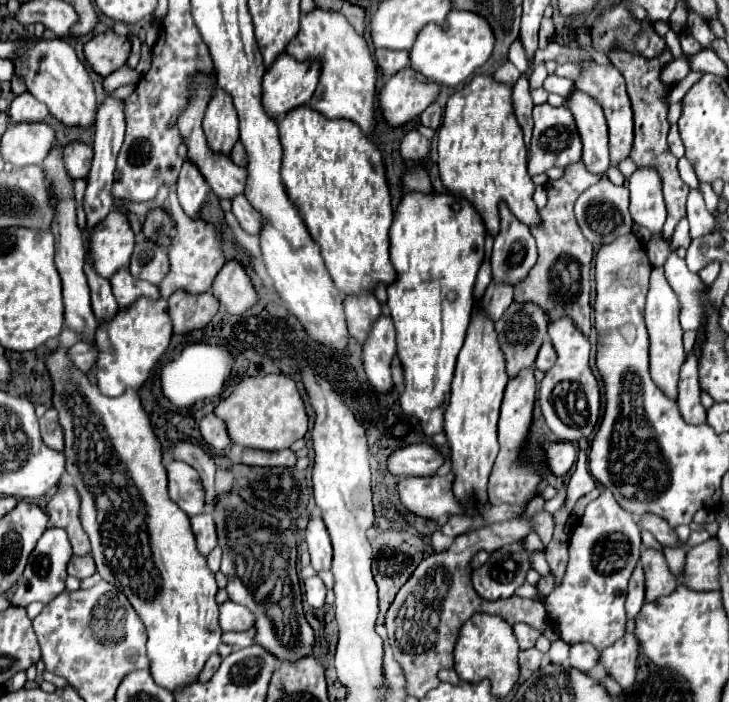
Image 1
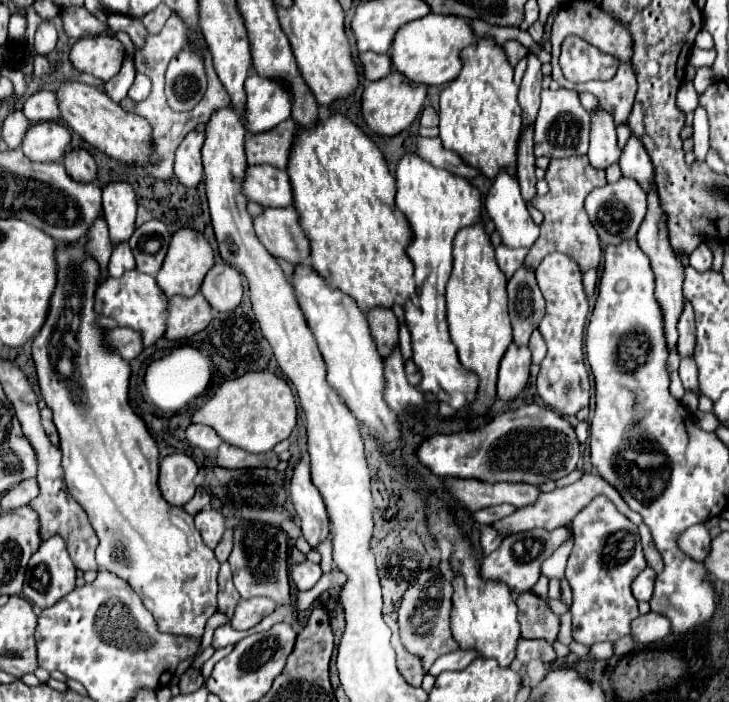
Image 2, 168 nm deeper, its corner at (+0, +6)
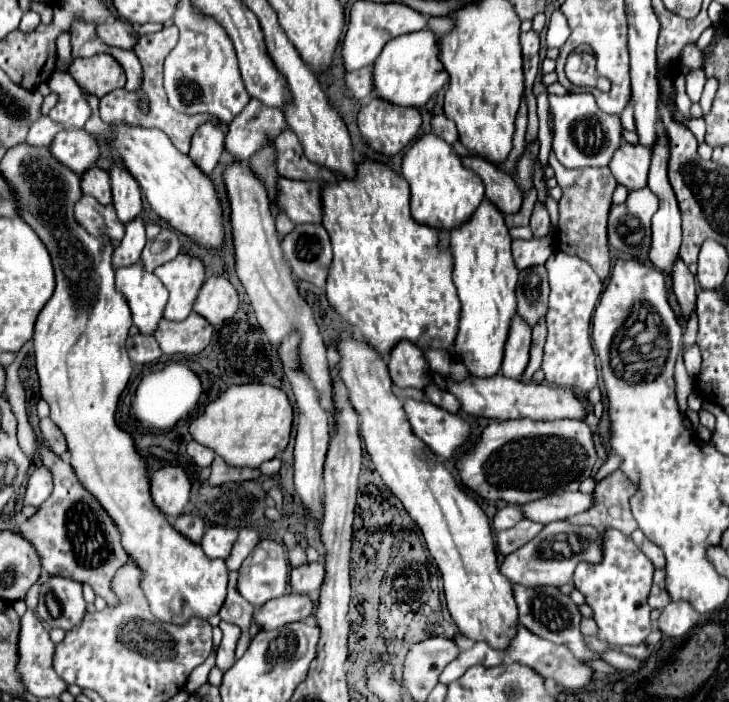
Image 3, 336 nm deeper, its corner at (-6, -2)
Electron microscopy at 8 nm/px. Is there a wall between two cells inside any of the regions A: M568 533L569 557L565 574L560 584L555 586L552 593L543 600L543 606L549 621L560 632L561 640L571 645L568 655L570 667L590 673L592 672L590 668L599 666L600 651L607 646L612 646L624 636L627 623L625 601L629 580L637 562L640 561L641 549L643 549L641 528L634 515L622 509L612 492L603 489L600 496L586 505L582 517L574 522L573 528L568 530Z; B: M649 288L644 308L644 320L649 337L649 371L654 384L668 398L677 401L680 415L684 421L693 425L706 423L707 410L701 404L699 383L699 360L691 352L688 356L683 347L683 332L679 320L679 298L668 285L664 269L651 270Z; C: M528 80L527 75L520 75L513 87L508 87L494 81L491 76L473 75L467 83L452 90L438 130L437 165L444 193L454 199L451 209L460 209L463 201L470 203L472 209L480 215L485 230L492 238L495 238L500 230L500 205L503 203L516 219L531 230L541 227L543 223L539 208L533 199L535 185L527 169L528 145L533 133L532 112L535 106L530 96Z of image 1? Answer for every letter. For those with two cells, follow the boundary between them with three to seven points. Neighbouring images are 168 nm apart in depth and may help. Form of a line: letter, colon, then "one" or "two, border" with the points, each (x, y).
A: two, border (571, 645), (578, 642), (588, 642), (599, 651)
B: two, border (687, 356), (679, 369), (676, 387), (677, 400)
C: two, border (512, 87), (510, 98), (513, 114), (522, 131), (524, 143), (527, 146)

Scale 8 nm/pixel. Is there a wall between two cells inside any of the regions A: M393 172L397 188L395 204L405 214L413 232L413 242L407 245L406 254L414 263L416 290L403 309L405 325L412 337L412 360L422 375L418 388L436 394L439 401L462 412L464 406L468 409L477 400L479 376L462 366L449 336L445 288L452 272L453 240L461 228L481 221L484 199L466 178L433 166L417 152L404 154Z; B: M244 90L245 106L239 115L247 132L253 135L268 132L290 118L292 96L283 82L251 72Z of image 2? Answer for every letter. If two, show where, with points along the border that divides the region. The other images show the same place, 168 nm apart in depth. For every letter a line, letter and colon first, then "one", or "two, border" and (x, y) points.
A: one
B: one

